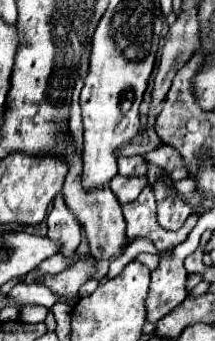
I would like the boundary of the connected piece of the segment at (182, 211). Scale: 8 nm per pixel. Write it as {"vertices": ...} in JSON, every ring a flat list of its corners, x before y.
{"vertices":[[162,177,156,179,152,189,156,195,156,203,158,203,158,223,162,223,162,227,172,229,172,231,182,227,186,217,192,213,190,205,182,201]]}

